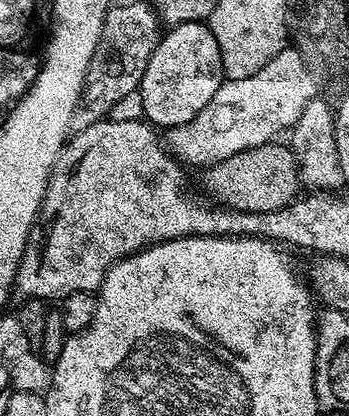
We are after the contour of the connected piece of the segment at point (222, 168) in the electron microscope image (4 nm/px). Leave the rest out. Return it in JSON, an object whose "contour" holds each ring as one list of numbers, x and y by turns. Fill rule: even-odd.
{"contour":[[280,144,250,147,250,151,242,151,222,163,207,166,203,170,207,196,225,209,237,209,243,213,278,211,292,204,302,193,300,165,291,148]]}

